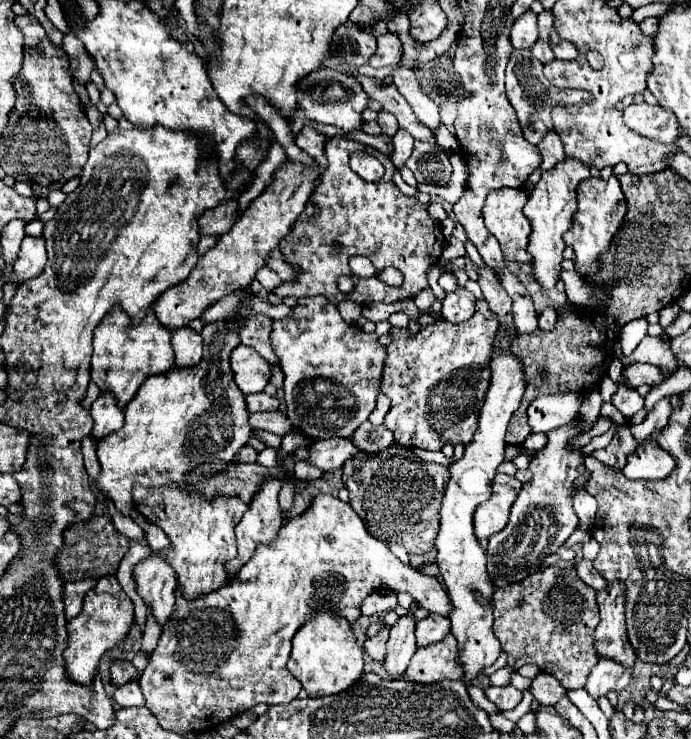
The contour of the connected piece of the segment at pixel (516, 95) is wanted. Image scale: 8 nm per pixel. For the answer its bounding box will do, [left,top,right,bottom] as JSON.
[505,50,587,142]

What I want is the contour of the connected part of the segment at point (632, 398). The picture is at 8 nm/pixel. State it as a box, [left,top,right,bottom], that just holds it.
[613,388,643,418]

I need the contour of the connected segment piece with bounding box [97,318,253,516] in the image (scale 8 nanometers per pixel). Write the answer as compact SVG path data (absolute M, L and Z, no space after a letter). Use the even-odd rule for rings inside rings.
M237 318L209 322L203 328L203 360L189 368L169 368L163 374L147 376L139 392L125 406L125 424L121 430L109 434L97 444L97 456L101 462L99 490L103 490L123 516L131 514L131 488L135 482L143 486L161 486L167 482L179 482L193 466L203 460L233 460L233 456L251 438L249 412L245 404L245 394L237 388L233 372L229 366L229 354L241 344Z

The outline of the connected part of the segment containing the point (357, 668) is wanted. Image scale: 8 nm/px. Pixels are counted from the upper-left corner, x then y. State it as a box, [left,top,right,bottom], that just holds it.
[287,610,363,698]

